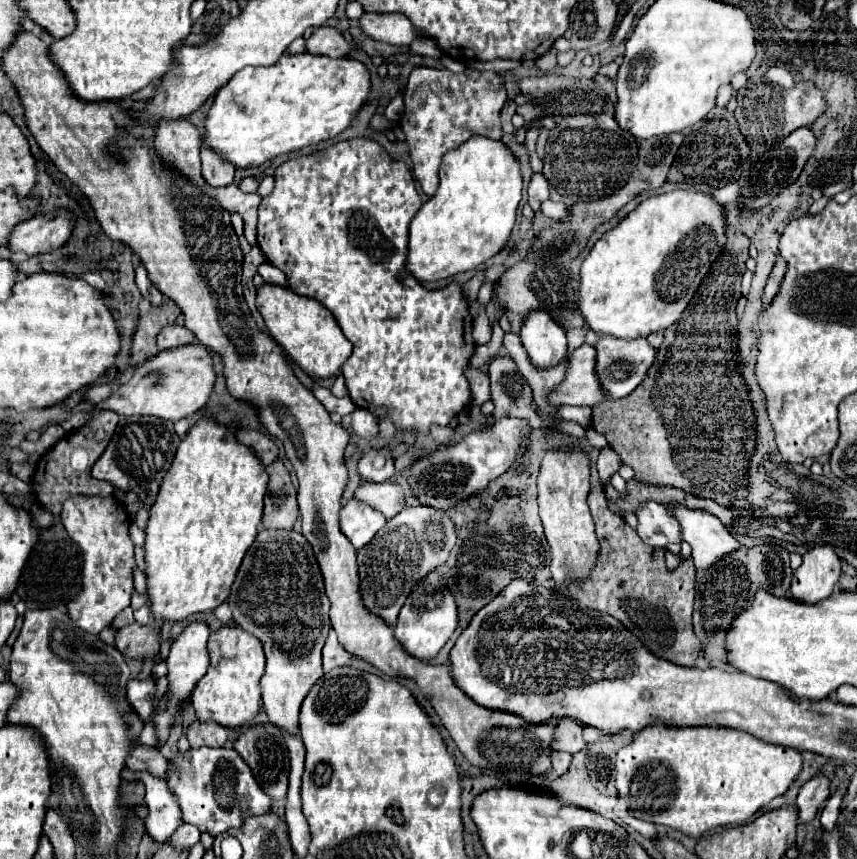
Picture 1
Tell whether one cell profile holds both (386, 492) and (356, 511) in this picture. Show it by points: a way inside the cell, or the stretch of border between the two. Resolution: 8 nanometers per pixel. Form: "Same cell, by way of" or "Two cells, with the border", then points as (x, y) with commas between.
Two cells, with the border (353, 499), (375, 508), (386, 517), (387, 521)

